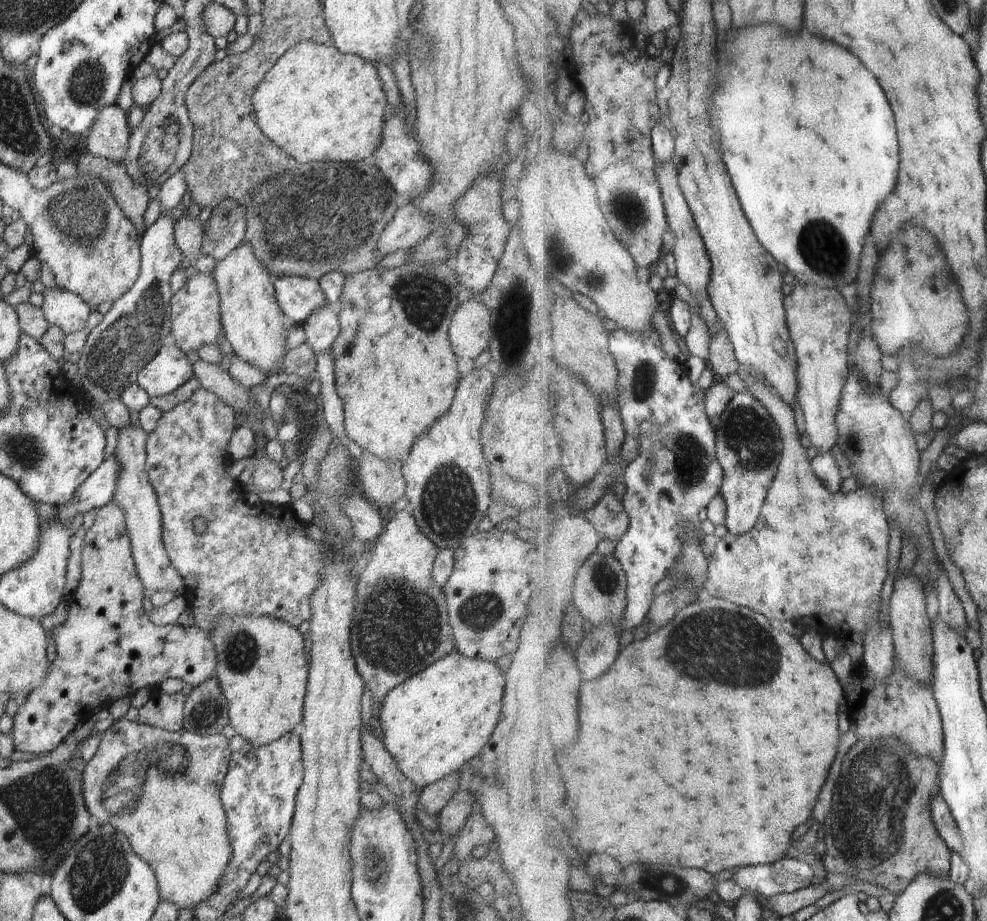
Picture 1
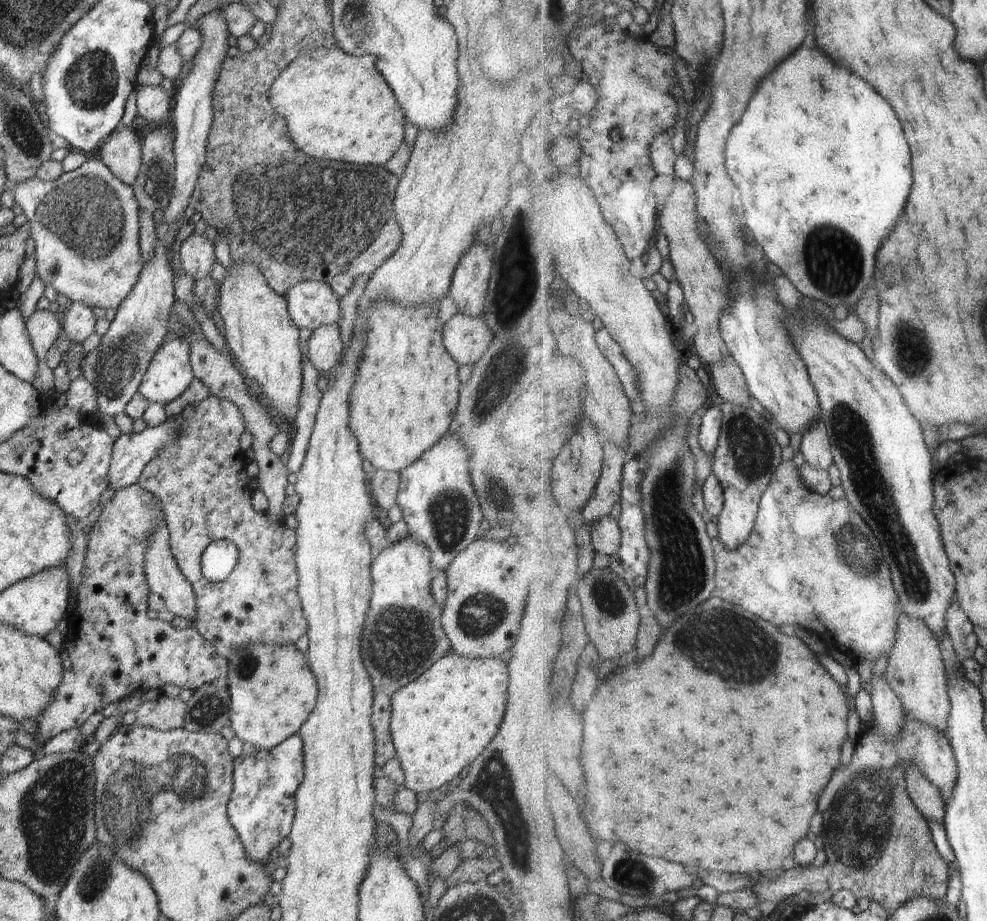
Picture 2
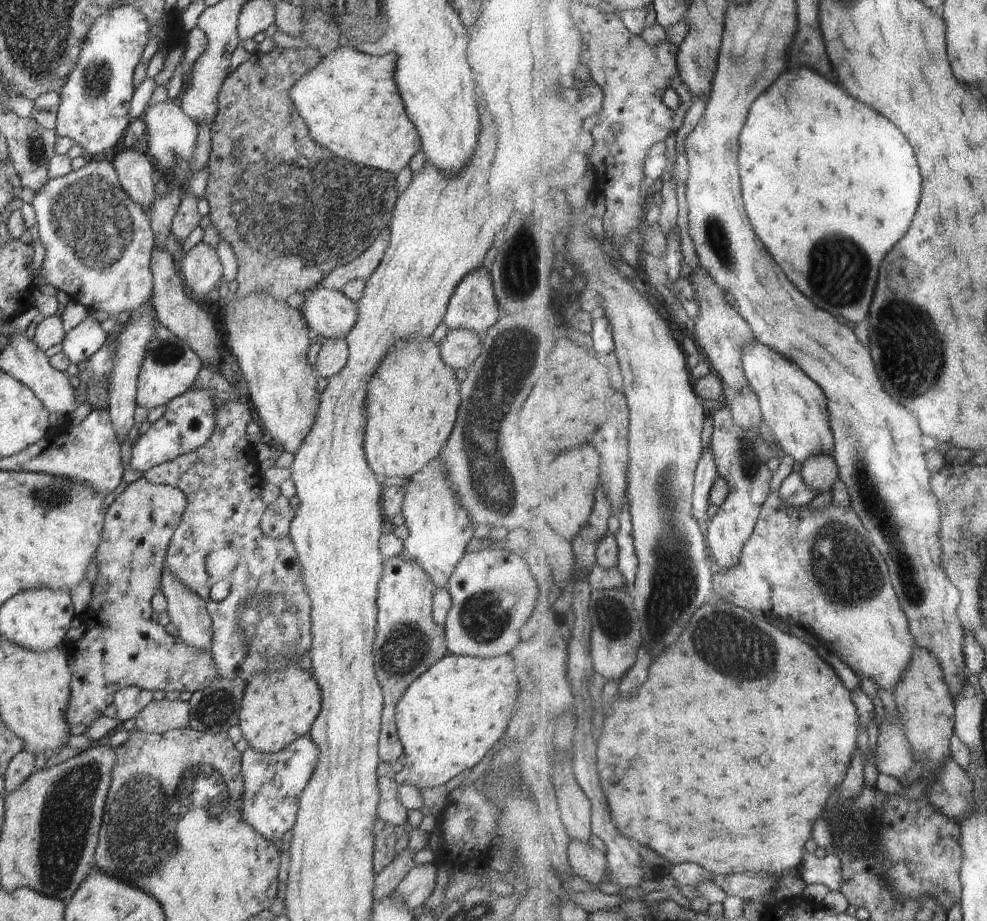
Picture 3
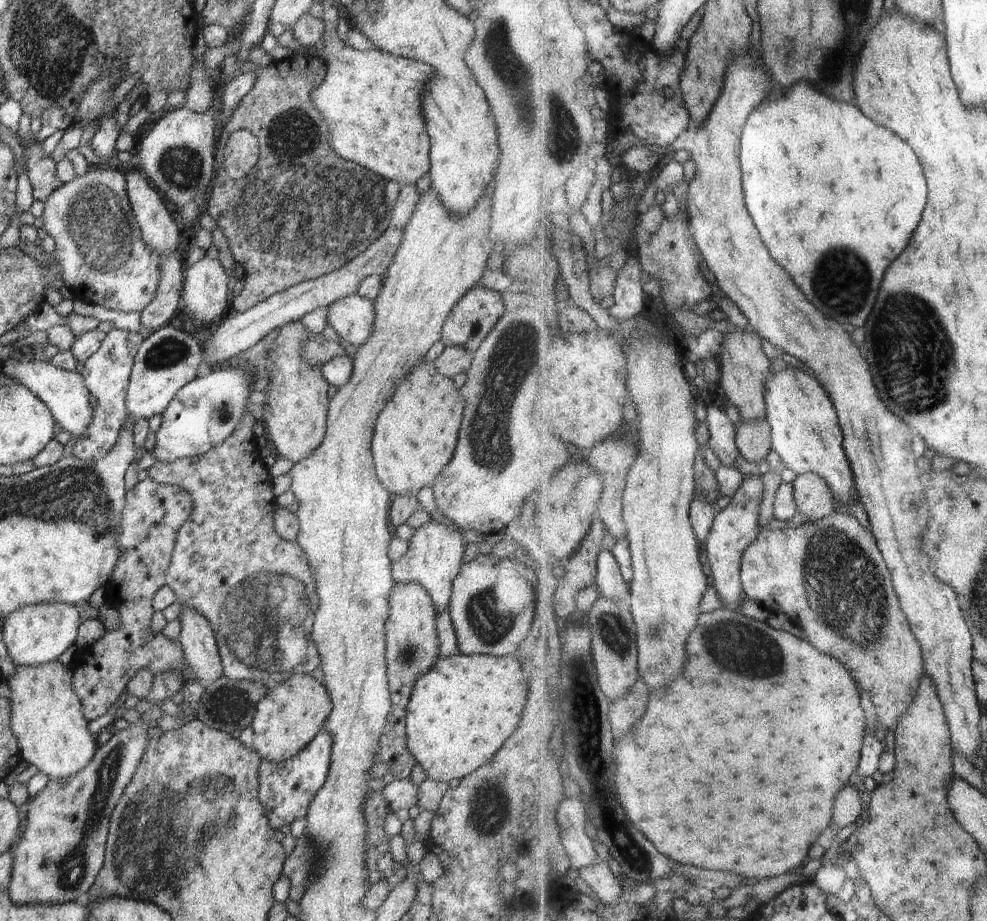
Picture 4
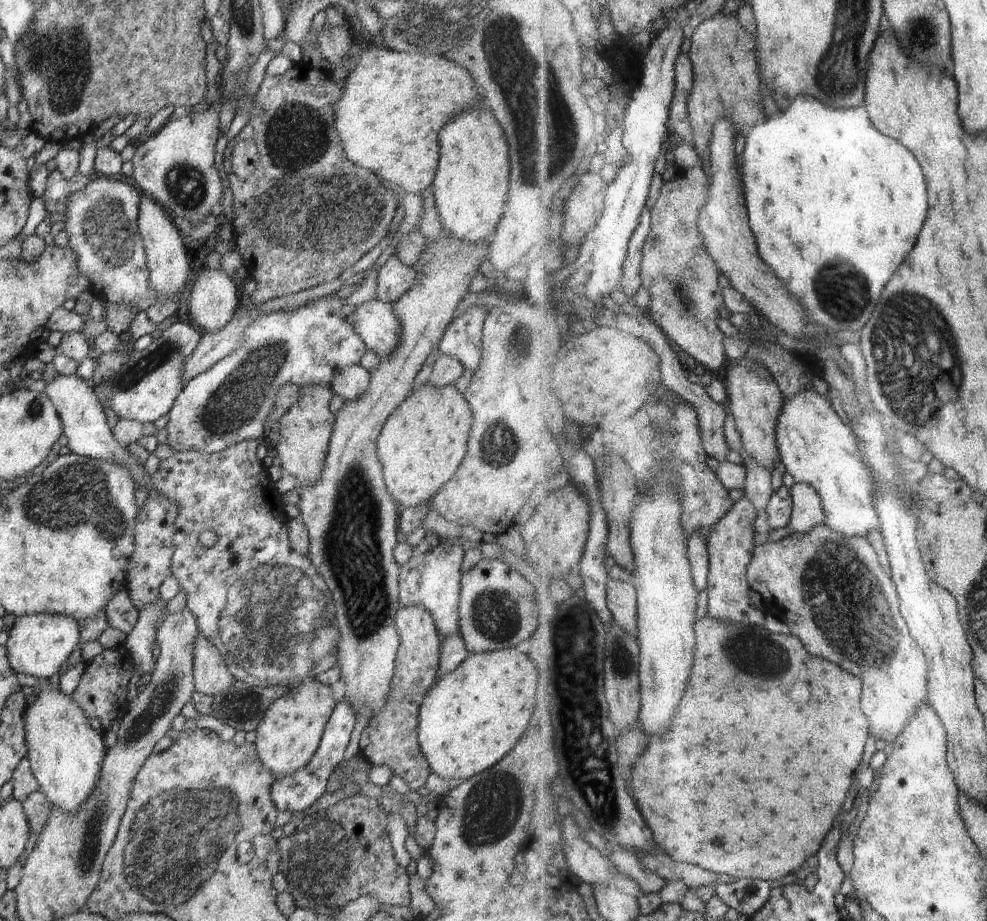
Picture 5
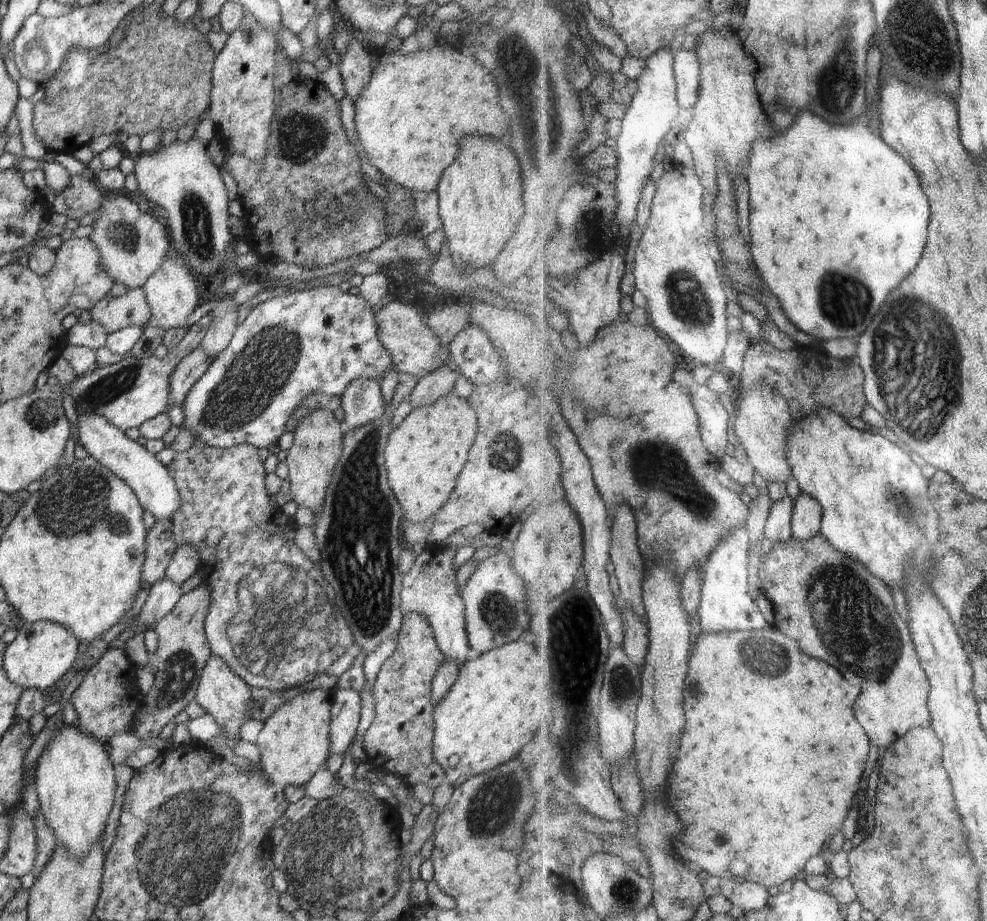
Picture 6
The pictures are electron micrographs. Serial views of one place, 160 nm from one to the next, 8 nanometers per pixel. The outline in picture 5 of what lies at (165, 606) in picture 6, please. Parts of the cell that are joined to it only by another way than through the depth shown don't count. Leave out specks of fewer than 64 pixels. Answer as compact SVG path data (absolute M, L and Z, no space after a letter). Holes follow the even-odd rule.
M158 598L153 604L140 611L135 628L124 643L124 648L129 652L133 661L134 669L140 672L145 680L148 679L155 666L153 645L161 613L166 613L165 604Z

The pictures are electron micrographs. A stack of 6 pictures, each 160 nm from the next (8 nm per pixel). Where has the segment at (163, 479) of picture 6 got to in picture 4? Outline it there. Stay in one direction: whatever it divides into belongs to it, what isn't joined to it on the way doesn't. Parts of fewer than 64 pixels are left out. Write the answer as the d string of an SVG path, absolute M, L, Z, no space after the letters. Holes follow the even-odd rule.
M23 357L20 362L13 359L4 361L3 373L6 377L14 378L16 382L26 386L33 394L36 394L50 410L54 421L68 431L70 436L80 440L84 432L88 430L88 424L92 424L92 405L90 405L90 392L84 385L83 375L75 371L66 371L57 368L51 362L28 359Z

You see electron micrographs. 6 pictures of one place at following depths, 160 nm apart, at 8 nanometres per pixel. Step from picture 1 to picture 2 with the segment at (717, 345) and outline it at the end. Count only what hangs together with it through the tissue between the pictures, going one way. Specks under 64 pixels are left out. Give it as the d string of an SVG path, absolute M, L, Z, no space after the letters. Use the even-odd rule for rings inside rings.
M733 357L726 359L723 363L712 365L708 369L714 378L715 388L724 401L743 407L751 406L753 394L747 376Z

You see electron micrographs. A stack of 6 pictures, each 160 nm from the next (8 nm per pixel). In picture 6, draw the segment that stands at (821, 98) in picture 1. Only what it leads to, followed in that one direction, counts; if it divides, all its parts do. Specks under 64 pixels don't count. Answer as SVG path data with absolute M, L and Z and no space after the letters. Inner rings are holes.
M874 42L874 48L870 52L868 84L866 84L866 88L868 88L868 108L870 110L866 112L866 116L862 116L860 122L856 122L852 126L834 126L814 112L804 112L792 128L782 130L780 134L772 136L772 138L760 136L760 140L756 140L756 144L752 146L748 180L750 180L750 186L752 186L752 242L754 242L756 264L762 272L762 276L766 278L766 282L770 284L772 292L778 294L787 317L792 320L795 326L812 335L818 341L832 340L832 338L854 339L858 338L860 334L864 334L870 328L870 324L874 322L876 314L886 304L886 300L890 298L892 290L896 290L908 278L908 274L914 272L914 268L922 260L926 244L928 244L928 226L930 226L930 218L932 218L932 208L930 208L928 194L922 188L920 174L900 152L896 152L878 132L872 130L872 118L874 118L872 116L874 114L872 104L876 101L878 95L879 70L882 74L882 54L880 54L878 44Z

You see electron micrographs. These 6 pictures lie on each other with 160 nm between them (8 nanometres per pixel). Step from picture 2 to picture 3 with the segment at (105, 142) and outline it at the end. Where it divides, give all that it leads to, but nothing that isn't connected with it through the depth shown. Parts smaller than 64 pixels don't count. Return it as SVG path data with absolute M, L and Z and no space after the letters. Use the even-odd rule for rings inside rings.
M124 142L113 155L111 163L116 169L122 188L131 199L147 212L154 200L153 162L144 153L134 151Z

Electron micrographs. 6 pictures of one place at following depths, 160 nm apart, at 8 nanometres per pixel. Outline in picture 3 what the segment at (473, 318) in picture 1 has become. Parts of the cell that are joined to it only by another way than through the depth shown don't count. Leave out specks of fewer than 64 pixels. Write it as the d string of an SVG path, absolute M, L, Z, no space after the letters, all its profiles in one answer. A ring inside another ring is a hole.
M449 329L438 344L442 360L456 370L470 368L481 351L482 338L468 329Z

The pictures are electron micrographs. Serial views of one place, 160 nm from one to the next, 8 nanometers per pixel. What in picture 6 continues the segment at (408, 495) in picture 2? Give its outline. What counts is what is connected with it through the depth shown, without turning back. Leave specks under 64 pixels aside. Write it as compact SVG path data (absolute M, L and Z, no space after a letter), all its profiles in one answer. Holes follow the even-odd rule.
M437 544L425 545L425 549L415 558L414 566L408 574L401 576L401 611L403 614L414 612L424 616L432 628L440 652L448 662L462 666L468 661L468 636L465 630L465 610L457 587L454 568L454 556L457 549L443 548Z

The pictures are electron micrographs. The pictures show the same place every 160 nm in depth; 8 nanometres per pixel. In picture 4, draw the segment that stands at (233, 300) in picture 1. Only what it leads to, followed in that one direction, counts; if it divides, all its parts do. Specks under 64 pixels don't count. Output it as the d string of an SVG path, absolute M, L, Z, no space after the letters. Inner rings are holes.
M290 322L279 330L276 342L268 350L267 376L270 378L270 384L266 389L264 415L261 421L267 430L266 436L274 454L298 463L308 454L316 452L316 448L322 444L326 436L329 385L320 368L310 366L302 358L308 334L301 322Z

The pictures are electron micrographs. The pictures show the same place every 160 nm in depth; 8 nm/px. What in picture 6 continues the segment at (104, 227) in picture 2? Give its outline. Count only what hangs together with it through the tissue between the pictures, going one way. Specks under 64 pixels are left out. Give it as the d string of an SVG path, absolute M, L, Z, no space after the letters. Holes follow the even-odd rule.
M125 192L107 194L102 206L94 210L96 220L91 225L92 234L88 236L100 252L100 264L114 283L124 284L126 288L144 287L148 278L162 266L171 242L165 223L153 211L144 213L137 206L139 196L126 195Z

